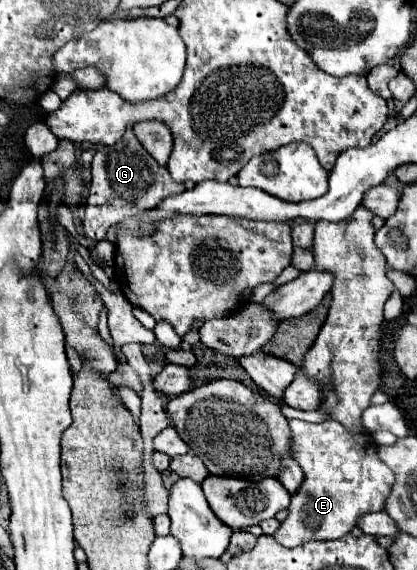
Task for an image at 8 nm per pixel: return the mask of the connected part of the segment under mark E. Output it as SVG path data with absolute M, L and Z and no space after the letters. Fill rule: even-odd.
M288 419L292 431L294 459L304 469L304 487L292 497L290 515L274 533L284 547L298 547L308 539L340 539L366 513L386 509L386 499L394 485L392 469L380 461L378 447L370 433L352 433L338 421L306 423Z

